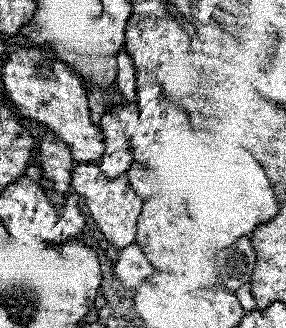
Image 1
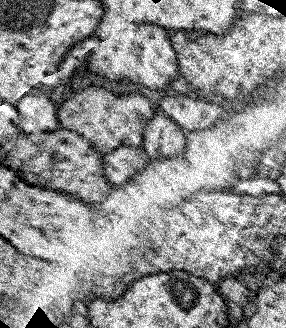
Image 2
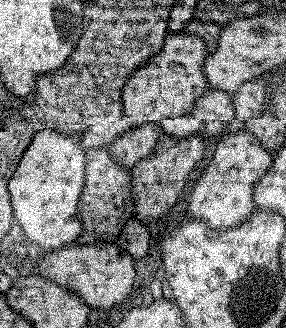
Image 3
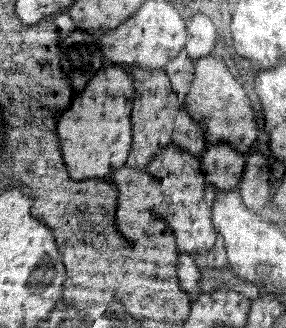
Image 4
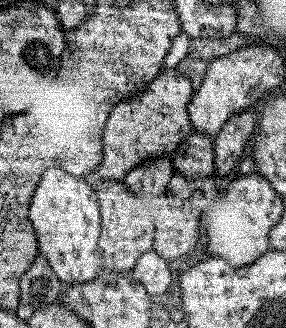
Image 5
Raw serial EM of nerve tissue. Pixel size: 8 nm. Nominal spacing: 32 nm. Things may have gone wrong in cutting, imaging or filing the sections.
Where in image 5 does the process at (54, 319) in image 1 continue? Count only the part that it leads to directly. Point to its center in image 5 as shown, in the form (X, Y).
(247, 322)

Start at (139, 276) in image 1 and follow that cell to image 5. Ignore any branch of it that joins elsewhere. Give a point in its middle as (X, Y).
(153, 275)

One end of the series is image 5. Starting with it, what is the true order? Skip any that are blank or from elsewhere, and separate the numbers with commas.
5, 2, 3, 4, 1

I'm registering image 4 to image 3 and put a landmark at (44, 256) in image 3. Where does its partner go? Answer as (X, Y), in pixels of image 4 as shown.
(107, 58)

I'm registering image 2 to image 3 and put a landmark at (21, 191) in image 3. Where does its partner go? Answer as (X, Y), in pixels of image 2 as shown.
(17, 238)

